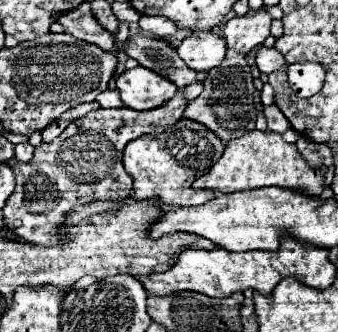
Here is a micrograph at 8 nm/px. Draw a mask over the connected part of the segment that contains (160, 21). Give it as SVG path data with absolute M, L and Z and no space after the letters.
M141 16L139 28L145 32L151 32L161 40L169 40L177 32L177 26L169 24L169 20L165 20L163 16Z

